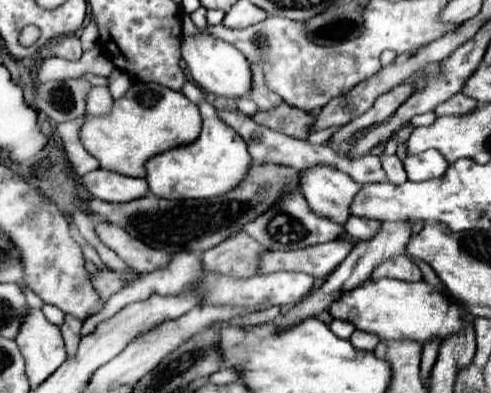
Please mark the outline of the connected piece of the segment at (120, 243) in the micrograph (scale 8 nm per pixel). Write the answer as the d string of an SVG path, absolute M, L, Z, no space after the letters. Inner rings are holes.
M98 223L96 233L102 239L104 245L108 245L120 259L124 259L130 267L134 267L140 273L152 273L160 267L166 267L170 255L166 251L152 249L132 235L128 235L122 227L110 225L110 223Z

